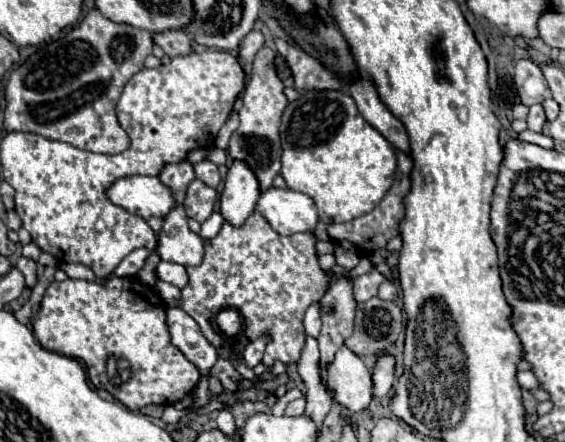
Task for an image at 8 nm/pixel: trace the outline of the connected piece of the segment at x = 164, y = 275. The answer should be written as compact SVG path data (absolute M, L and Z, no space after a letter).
M161 261L157 265L157 277L175 285L175 287L185 287L187 281L189 281L189 275L187 275L185 267L177 265L177 263L169 263L169 261Z

